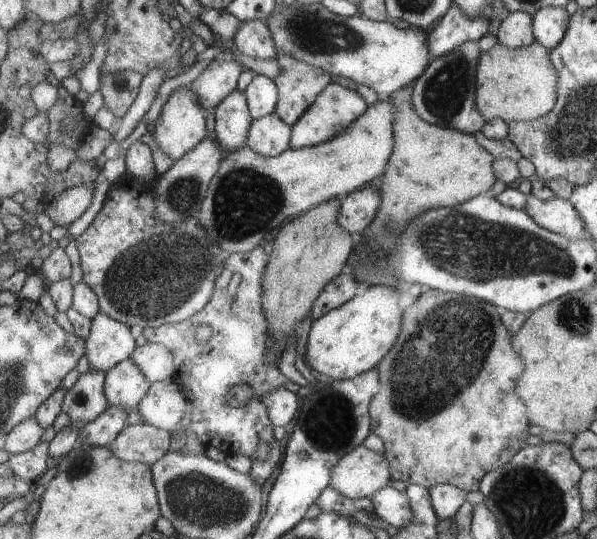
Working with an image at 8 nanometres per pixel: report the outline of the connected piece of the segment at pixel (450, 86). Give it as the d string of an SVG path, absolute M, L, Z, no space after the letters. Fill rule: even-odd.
M467 41L454 51L434 58L425 73L414 83L415 110L435 126L453 127L463 132L481 131L487 119L478 109L477 71L482 52L477 41Z

